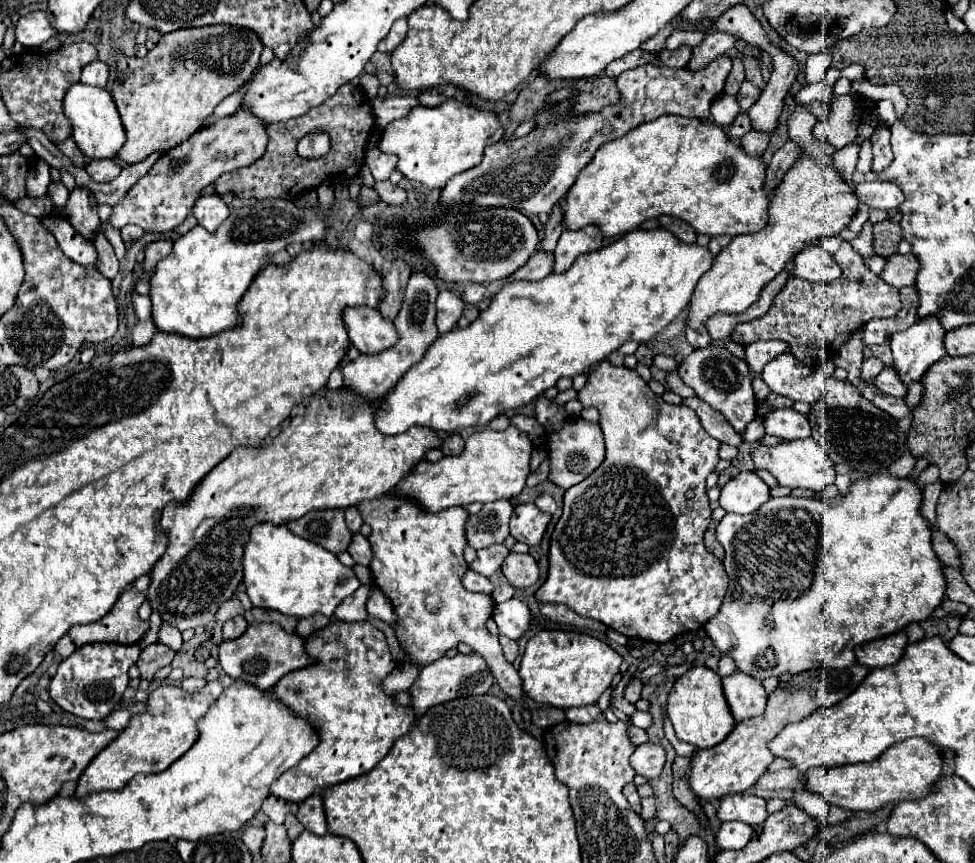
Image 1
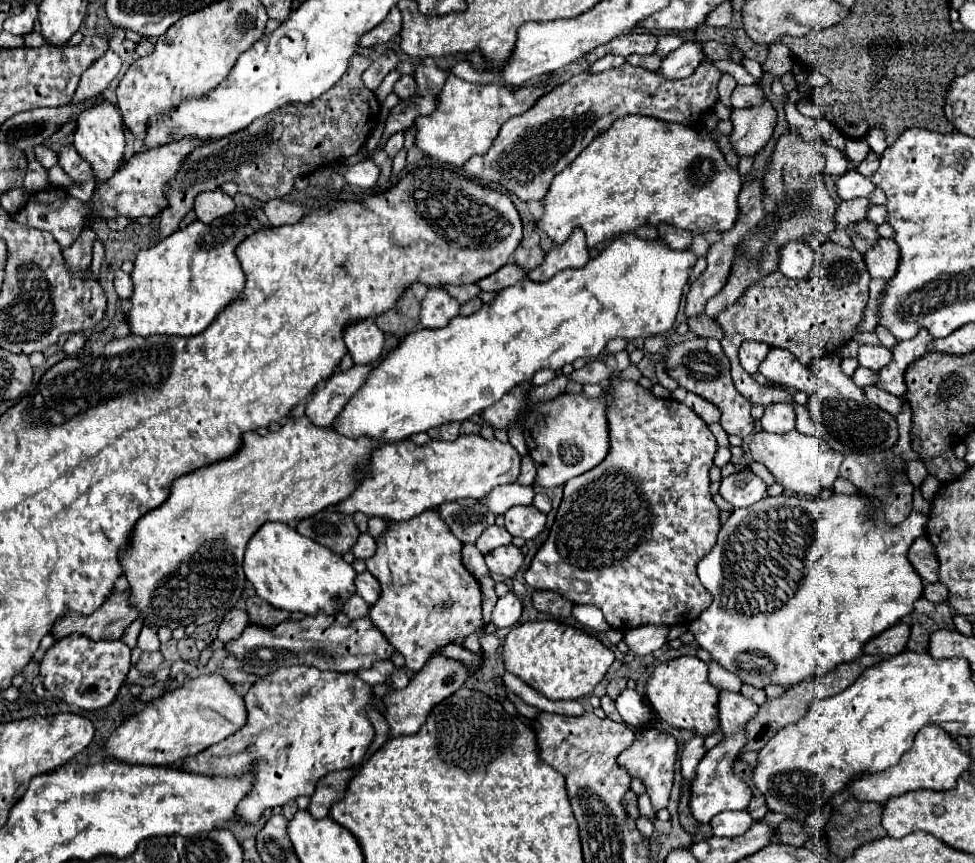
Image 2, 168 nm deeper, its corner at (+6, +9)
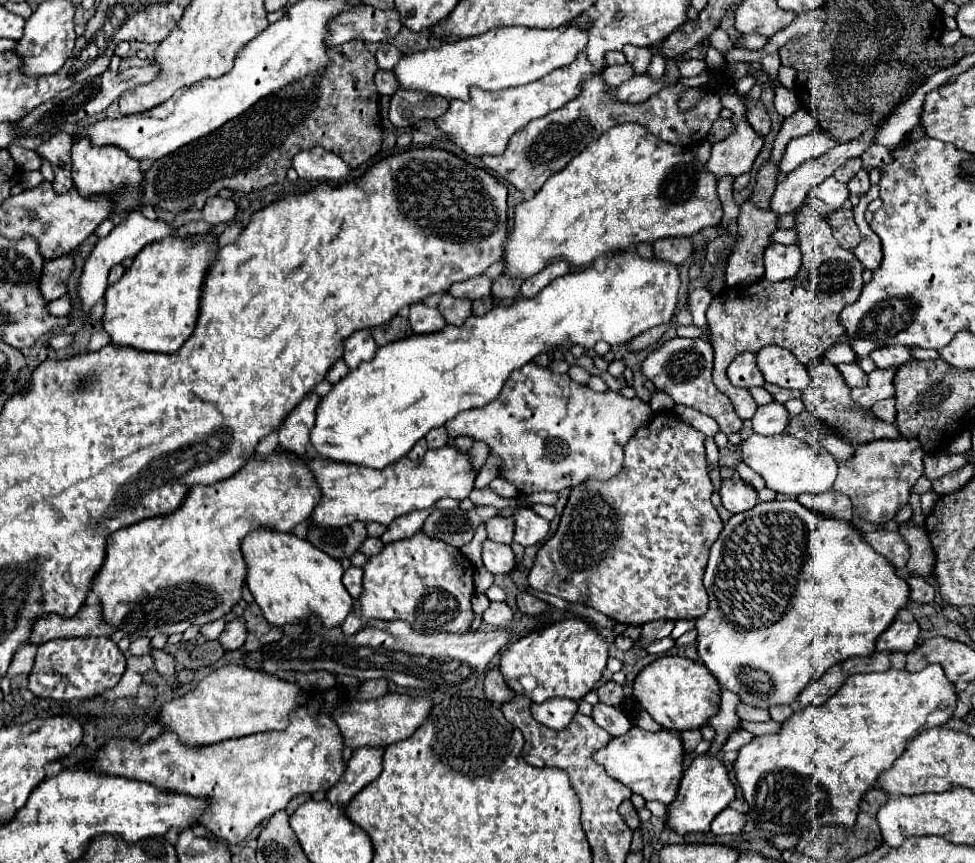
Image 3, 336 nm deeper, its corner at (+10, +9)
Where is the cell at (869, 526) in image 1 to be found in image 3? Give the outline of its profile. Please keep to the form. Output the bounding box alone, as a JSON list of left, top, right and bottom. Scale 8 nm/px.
[695,499,909,709]

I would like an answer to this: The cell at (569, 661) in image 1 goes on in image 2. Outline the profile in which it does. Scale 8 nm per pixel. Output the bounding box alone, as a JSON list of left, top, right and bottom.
[503,619,613,701]

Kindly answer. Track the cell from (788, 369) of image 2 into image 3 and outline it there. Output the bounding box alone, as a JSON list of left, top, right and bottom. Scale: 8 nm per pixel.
[757,345,809,391]

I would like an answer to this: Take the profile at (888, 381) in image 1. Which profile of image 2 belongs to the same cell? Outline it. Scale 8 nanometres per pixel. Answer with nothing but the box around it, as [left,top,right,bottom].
[851,367,877,389]

